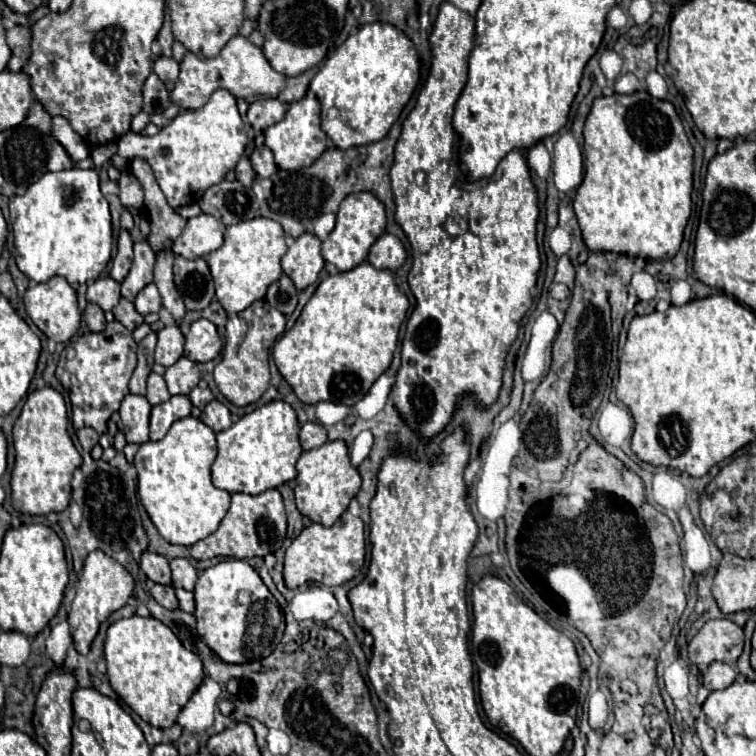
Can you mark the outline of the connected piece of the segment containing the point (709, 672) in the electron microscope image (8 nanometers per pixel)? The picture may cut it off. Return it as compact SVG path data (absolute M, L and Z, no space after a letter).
M712 663L702 675L702 683L708 691L726 689L734 681L736 681L736 669L730 667L728 663Z

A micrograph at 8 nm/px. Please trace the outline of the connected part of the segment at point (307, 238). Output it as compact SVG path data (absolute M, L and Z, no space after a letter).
M312 233L300 235L282 257L282 271L294 281L298 291L316 283L322 267L324 259L320 255L320 239Z

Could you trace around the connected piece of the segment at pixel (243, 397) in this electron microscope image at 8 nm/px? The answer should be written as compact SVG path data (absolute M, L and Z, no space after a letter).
M266 299L252 303L246 311L230 315L226 323L226 343L222 351L220 363L214 367L214 381L218 391L234 405L244 407L262 397L270 383L268 355L274 341L284 333L286 317L268 305Z

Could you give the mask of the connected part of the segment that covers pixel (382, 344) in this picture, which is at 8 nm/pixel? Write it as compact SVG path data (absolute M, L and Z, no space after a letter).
M364 261L356 269L322 279L294 327L276 341L272 359L302 403L332 401L352 407L390 367L406 311L408 299L398 291L394 273L372 269Z

